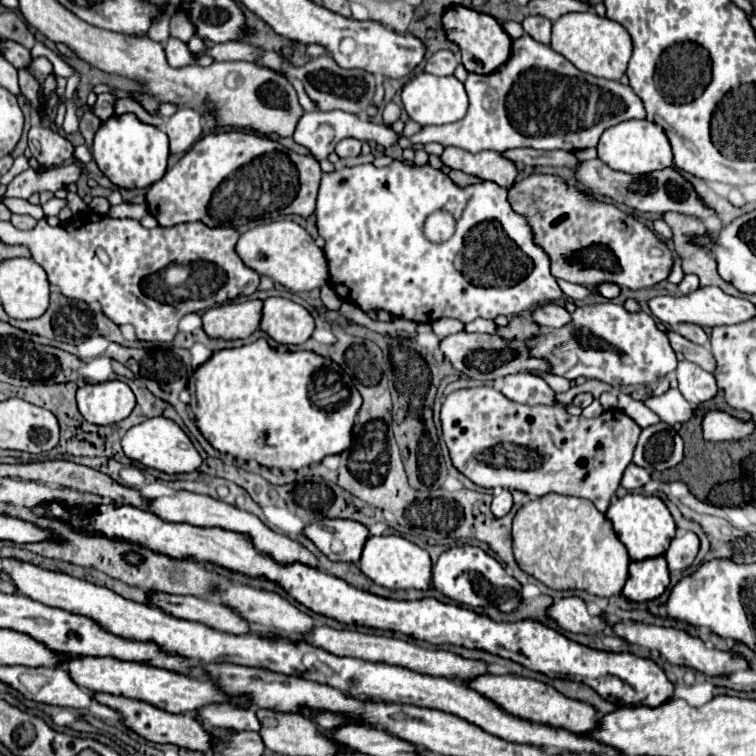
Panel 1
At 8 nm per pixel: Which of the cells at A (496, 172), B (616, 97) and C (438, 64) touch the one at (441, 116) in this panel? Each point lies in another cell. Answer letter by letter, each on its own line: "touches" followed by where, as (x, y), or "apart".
A: apart
B: touches (458, 119)
C: touches (437, 75)

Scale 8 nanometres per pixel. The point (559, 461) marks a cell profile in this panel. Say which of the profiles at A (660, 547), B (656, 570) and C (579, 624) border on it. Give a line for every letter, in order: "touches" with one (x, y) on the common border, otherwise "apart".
A: touches (609, 504)
B: apart
C: apart

